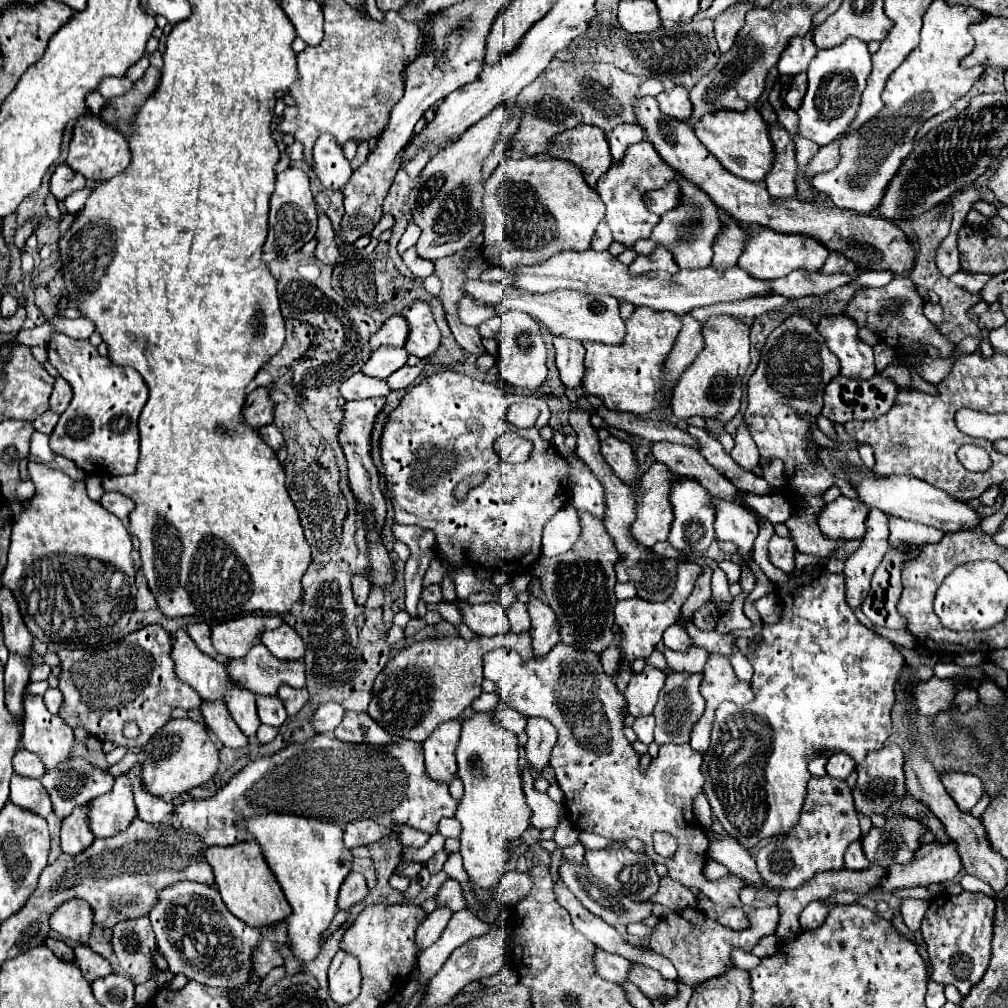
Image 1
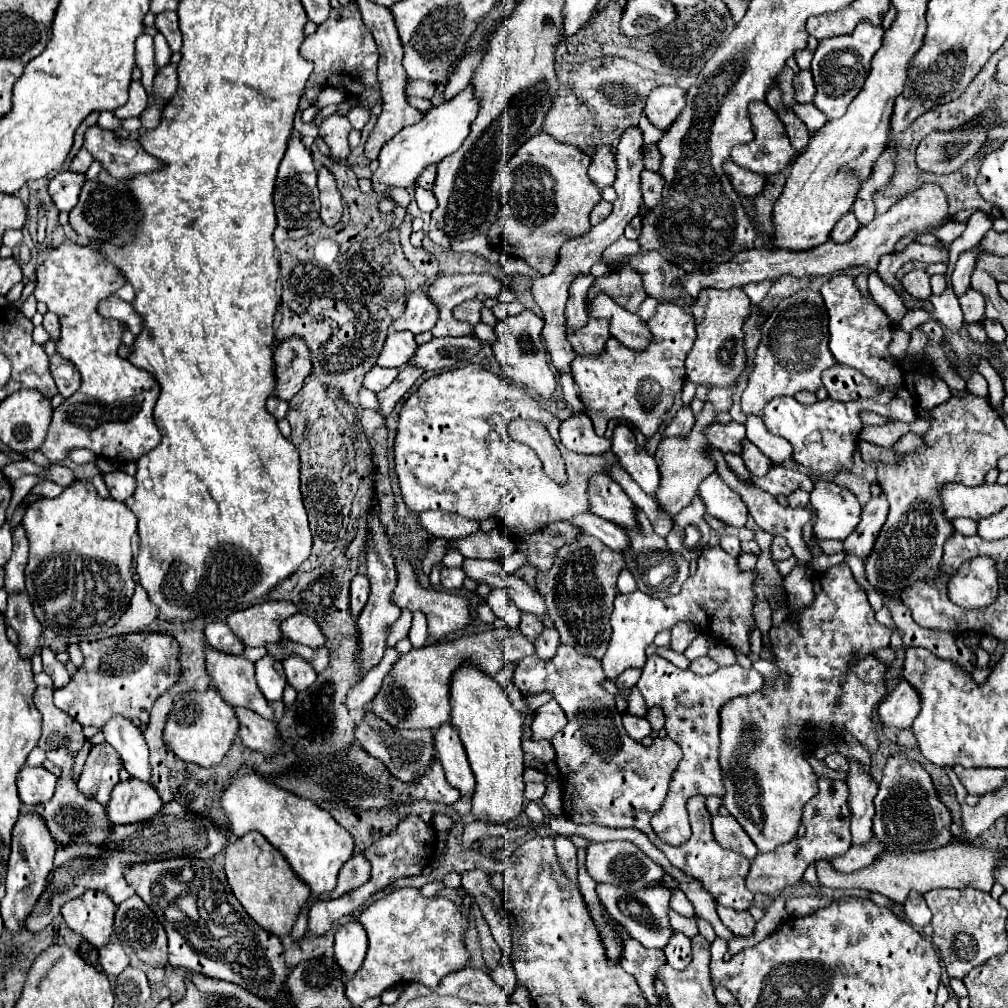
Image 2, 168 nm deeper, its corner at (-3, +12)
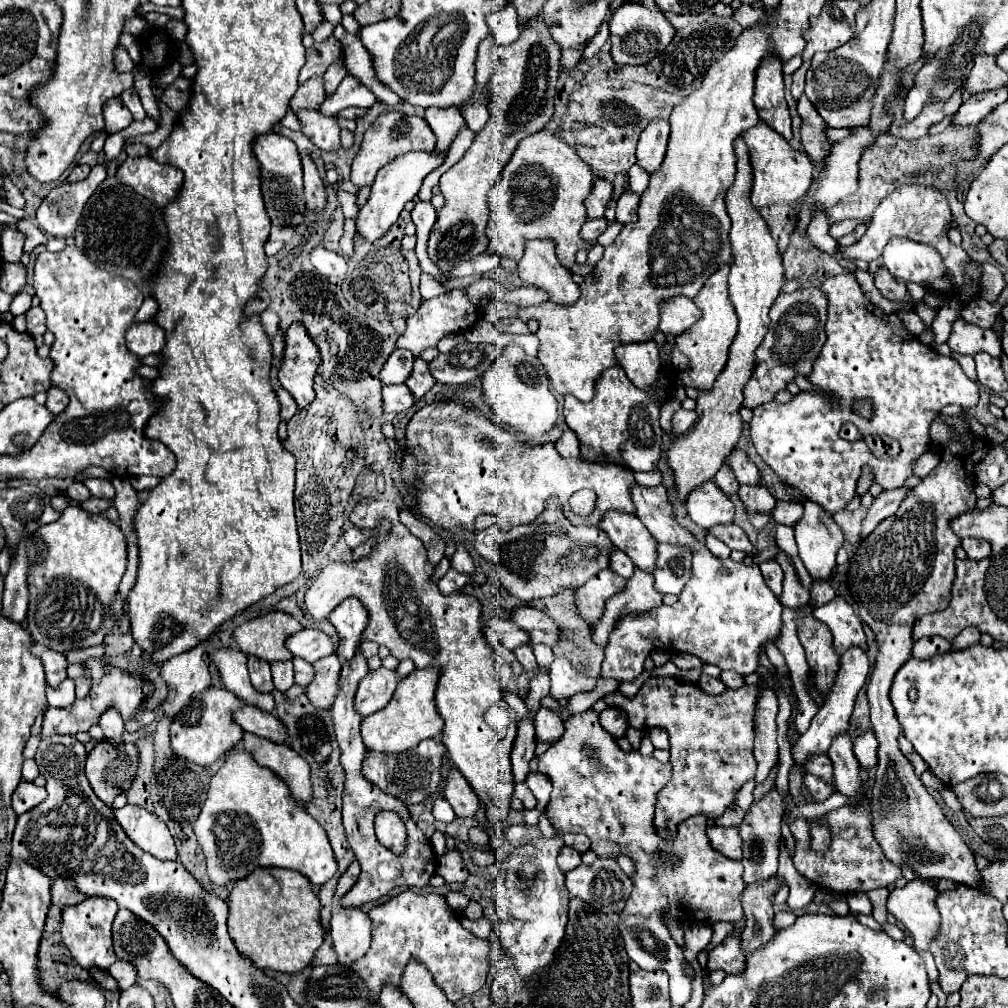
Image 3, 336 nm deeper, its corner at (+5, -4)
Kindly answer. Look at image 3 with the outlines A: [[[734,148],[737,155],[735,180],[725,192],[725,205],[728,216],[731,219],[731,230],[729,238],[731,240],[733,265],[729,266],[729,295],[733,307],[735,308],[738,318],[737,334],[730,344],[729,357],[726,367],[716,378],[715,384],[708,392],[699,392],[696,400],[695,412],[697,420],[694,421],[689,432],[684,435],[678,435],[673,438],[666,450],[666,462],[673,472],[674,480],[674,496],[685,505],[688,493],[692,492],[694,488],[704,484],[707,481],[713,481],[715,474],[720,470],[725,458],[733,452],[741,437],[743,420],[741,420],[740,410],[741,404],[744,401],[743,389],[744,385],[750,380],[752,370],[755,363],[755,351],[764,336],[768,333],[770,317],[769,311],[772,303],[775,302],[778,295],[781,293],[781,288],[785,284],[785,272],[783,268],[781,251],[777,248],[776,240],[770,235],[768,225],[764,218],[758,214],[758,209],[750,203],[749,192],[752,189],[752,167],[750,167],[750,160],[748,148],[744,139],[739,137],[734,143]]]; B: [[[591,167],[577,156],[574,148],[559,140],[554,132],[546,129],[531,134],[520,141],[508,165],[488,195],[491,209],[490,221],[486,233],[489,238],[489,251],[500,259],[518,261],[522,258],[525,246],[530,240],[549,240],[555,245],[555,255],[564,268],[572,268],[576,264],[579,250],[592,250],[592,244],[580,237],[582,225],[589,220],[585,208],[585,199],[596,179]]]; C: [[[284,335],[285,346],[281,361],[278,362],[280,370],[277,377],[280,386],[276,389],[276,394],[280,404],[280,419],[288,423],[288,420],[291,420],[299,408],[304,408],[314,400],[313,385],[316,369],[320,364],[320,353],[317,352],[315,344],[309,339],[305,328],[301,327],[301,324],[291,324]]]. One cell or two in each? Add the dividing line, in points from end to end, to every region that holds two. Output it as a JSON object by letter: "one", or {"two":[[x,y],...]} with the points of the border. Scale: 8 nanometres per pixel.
{"A":"one","B":"one","C":{"two":[[280,385],[286,390],[298,408]]}}

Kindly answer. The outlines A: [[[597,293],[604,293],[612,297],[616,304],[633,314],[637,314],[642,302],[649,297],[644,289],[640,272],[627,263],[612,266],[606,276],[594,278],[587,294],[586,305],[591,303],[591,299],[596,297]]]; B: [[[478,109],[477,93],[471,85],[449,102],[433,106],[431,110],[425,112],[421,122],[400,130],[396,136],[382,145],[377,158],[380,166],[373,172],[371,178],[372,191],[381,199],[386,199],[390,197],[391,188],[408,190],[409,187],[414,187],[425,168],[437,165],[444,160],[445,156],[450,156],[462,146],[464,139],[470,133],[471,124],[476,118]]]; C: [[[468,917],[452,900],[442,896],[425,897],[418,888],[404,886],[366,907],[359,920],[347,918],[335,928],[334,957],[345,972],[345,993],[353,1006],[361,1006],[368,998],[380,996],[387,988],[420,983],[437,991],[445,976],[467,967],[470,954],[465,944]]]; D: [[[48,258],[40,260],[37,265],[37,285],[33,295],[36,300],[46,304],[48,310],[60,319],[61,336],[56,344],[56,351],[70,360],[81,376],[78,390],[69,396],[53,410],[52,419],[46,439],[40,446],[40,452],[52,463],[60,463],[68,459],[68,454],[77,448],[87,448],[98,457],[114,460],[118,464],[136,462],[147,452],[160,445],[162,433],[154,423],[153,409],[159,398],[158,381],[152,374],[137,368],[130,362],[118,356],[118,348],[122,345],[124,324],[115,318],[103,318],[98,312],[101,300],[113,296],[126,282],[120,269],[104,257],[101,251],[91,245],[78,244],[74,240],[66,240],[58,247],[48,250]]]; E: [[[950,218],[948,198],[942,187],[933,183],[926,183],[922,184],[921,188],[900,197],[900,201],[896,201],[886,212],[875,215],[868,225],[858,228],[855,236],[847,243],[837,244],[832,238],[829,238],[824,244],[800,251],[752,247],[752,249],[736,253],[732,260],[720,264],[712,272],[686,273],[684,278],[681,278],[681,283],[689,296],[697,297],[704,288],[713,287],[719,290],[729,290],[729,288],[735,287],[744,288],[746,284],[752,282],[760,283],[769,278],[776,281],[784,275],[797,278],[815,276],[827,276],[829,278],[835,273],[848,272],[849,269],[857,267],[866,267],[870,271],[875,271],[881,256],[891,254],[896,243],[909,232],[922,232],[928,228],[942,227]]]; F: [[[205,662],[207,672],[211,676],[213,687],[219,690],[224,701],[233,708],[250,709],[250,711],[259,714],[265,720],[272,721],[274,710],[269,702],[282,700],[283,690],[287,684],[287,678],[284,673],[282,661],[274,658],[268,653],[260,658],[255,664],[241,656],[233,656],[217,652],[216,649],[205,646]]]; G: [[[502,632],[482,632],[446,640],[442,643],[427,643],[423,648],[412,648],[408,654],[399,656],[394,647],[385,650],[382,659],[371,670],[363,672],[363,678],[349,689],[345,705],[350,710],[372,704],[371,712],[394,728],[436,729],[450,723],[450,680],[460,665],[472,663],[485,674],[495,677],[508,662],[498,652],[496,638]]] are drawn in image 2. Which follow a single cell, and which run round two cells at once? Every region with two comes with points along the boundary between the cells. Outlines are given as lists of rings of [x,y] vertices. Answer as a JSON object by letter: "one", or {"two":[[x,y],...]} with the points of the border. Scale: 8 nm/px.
{"A":"one","B":"one","C":{"two":[[359,920],[367,936],[366,953],[359,969],[346,982]]},"D":"one","E":"one","F":{"two":[[255,664],[255,682],[263,696],[269,701]]},"G":{"two":[[399,656],[383,678],[381,687],[371,702]]}}

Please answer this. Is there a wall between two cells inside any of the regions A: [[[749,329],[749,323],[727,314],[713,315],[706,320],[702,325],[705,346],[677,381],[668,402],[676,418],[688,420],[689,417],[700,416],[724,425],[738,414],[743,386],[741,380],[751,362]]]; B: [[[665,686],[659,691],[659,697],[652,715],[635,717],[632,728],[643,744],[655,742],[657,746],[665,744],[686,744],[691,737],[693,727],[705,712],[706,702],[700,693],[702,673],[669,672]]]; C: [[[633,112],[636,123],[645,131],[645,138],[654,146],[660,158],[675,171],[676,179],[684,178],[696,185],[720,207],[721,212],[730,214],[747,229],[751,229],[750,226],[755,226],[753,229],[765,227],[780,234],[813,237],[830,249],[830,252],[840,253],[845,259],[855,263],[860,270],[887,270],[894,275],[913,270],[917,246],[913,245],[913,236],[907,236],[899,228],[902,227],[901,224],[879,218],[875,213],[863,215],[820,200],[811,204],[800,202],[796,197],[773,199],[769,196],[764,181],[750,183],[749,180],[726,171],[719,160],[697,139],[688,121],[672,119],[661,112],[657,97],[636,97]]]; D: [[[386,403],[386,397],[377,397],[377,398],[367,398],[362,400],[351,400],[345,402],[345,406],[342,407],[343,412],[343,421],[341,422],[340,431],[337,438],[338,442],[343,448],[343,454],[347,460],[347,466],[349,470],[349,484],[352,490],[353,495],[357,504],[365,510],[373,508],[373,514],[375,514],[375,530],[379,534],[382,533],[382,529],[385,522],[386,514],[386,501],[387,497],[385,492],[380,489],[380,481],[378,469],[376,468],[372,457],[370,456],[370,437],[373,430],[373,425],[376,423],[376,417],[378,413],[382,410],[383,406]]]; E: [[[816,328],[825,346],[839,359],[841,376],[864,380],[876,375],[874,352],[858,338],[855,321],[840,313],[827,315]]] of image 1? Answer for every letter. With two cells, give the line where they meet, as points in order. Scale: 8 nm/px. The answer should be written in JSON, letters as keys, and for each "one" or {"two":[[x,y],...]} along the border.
{"A":"one","B":{"two":[[652,715],[654,718],[654,741]]},"C":"one","D":"one","E":"one"}

